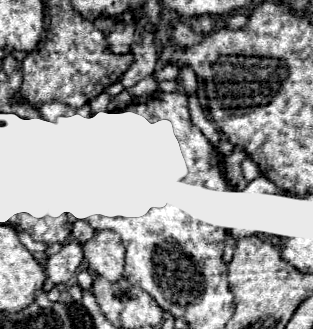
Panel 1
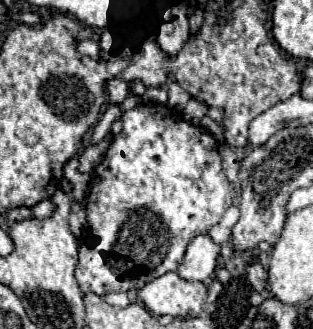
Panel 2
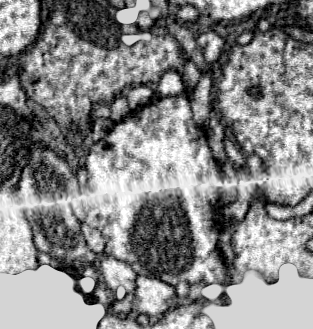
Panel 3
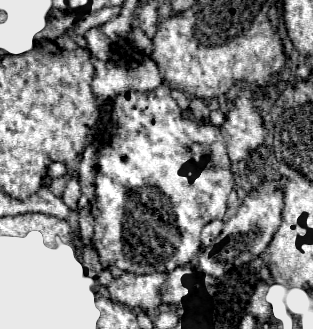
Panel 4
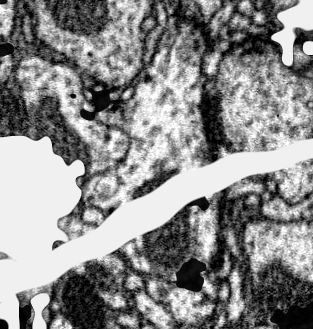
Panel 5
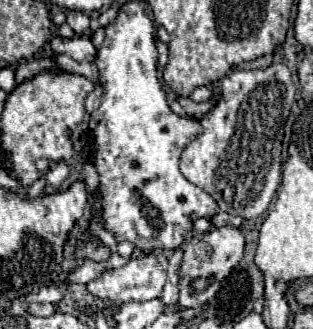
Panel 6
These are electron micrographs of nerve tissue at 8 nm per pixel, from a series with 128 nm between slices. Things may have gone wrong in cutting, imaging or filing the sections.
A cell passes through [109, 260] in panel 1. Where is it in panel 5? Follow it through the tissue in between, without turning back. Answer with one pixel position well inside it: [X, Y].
[151, 311]

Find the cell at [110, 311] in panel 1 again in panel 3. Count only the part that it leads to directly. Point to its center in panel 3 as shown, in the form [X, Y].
[153, 298]

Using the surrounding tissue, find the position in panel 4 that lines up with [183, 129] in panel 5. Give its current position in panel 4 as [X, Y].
[122, 145]

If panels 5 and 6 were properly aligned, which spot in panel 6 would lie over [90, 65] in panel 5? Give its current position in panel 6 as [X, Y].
[217, 76]

